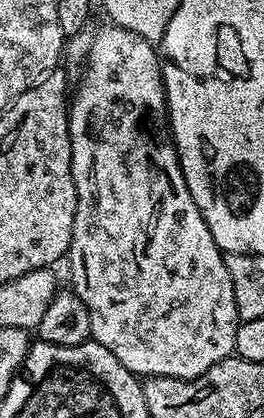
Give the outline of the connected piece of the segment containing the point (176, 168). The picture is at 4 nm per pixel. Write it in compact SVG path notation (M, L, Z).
M107 25L93 34L90 53L83 64L84 76L80 88L75 88L68 108L70 149L72 150L72 180L76 190L76 212L72 226L72 243L68 247L66 263L72 266L72 283L76 295L82 297L86 309L90 309L92 339L101 343L126 369L137 377L174 377L175 379L196 379L218 361L229 358L236 349L236 328L242 320L236 311L234 285L226 269L225 252L210 237L210 229L186 189L186 179L176 156L176 146L170 138L168 125L168 102L164 96L164 78L160 72L160 56L153 40L144 39L115 25Z

